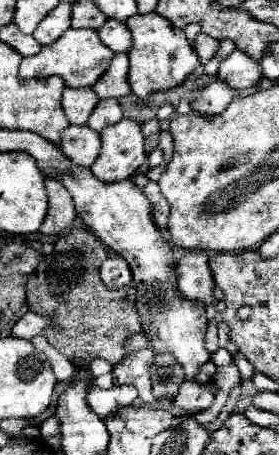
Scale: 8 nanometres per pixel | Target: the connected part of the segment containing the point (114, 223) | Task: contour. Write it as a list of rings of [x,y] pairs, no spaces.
[[[68,160],[66,170],[48,170],[48,178],[60,180],[72,194],[76,204],[76,212],[82,216],[84,224],[116,254],[120,254],[130,270],[132,270],[132,284],[136,288],[136,310],[142,316],[142,330],[150,342],[152,350],[170,352],[178,364],[182,364],[186,378],[174,404],[188,412],[200,412],[212,406],[214,402],[214,388],[200,382],[190,382],[196,378],[198,370],[210,360],[210,352],[204,346],[206,334],[206,312],[204,304],[196,300],[186,300],[182,292],[178,292],[172,248],[162,238],[160,228],[154,224],[150,216],[150,202],[146,200],[144,192],[128,178],[120,182],[102,182],[96,176],[90,176],[90,168],[74,166]]]

